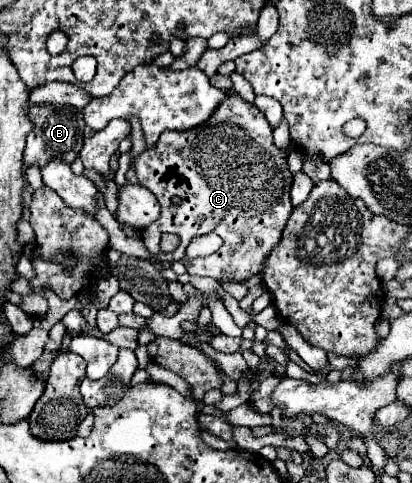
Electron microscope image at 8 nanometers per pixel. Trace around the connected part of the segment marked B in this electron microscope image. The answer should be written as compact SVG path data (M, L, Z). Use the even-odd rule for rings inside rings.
M34 105L28 111L28 119L34 123L34 129L28 135L24 165L36 165L42 169L52 159L72 163L78 157L80 147L84 143L84 127L86 127L82 119L82 109L76 109L72 105Z

